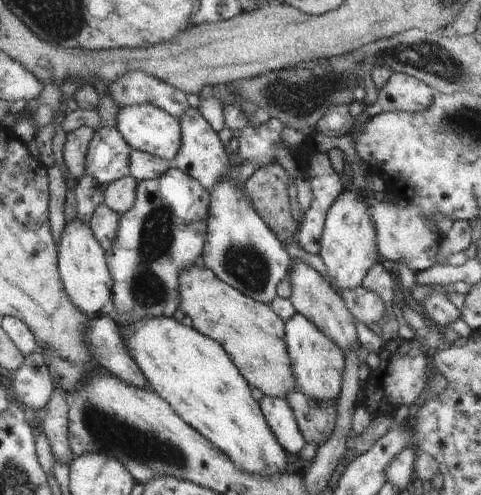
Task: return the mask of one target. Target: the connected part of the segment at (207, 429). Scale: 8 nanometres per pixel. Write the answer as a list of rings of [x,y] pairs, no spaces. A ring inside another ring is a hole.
[[[170,316],[144,318],[119,328],[128,355],[137,362],[149,386],[198,434],[216,450],[224,452],[232,464],[248,474],[274,476],[288,473],[284,448],[262,417],[259,403],[251,394],[228,354],[214,340]]]

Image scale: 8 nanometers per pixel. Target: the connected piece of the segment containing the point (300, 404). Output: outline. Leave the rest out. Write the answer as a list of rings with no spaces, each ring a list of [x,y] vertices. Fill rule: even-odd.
[[[297,391],[288,392],[284,399],[294,412],[298,429],[304,441],[320,448],[334,430],[336,422],[336,402],[314,402],[310,396]]]

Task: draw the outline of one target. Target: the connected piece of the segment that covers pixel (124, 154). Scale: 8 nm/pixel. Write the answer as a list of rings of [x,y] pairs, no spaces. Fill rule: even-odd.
[[[115,127],[96,129],[84,158],[84,174],[94,178],[99,185],[110,185],[124,176],[129,176],[130,148]]]

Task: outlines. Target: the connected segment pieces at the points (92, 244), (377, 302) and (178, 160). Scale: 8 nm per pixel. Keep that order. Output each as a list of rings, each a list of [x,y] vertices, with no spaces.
[[[75,218],[65,222],[64,232],[58,245],[57,268],[62,280],[62,288],[70,298],[72,306],[86,316],[98,316],[104,305],[112,297],[113,279],[106,266],[106,252],[96,242],[89,224]]]
[[[358,286],[354,290],[339,290],[344,306],[352,314],[355,322],[362,322],[364,326],[372,323],[378,324],[382,316],[387,312],[384,302],[374,292],[366,290],[364,286]]]
[[[189,107],[182,114],[182,118],[178,120],[180,122],[182,140],[178,154],[170,163],[171,167],[183,171],[184,174],[188,174],[196,182],[200,182],[200,186],[204,190],[210,192],[216,186],[216,182],[228,174],[230,158],[228,158],[217,133],[204,120],[202,114],[195,110],[195,107]]]

